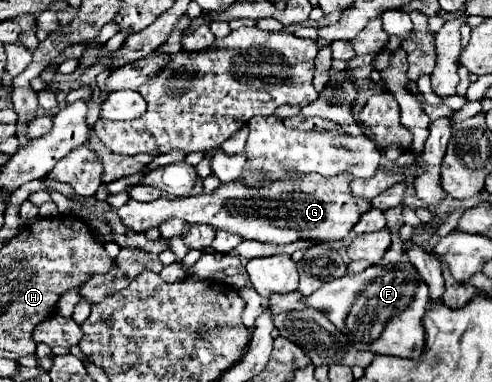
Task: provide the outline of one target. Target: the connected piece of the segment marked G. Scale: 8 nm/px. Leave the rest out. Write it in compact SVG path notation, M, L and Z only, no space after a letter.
M348 173L338 177L322 177L322 175L304 175L302 179L286 179L268 183L266 187L244 187L238 181L220 185L212 195L196 195L184 199L156 199L150 203L138 203L130 199L116 213L120 221L132 229L134 233L144 233L150 227L158 227L162 221L176 217L186 223L204 223L214 229L222 229L228 233L236 233L242 239L254 239L274 245L294 243L298 239L314 239L320 243L332 243L344 239L350 229L358 223L360 215L368 211L372 205L366 199L350 195Z

